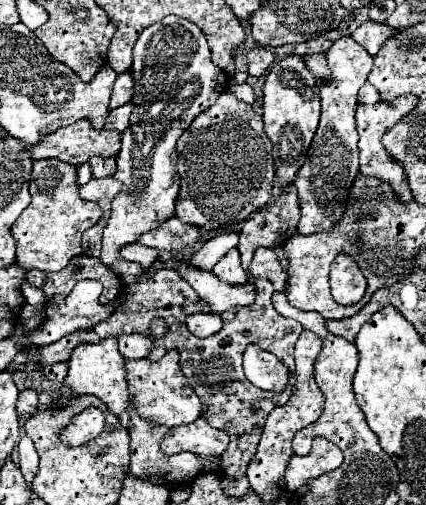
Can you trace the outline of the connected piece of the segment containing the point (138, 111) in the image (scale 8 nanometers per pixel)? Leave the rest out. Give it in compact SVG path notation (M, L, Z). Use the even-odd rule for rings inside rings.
M166 16L140 34L134 46L132 78L132 126L122 132L122 150L116 156L118 170L114 174L122 182L122 190L112 200L112 216L104 228L100 254L106 266L120 260L120 248L138 242L142 234L160 228L174 216L180 192L174 146L192 120L208 110L228 84L228 74L210 60L204 32L194 22L176 16Z

